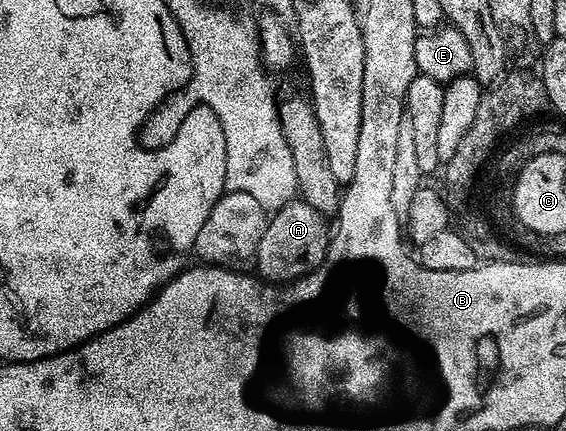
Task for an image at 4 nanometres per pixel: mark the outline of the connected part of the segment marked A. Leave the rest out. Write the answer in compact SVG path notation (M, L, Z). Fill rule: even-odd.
M292 200L286 202L280 210L274 211L268 217L265 236L261 236L261 244L257 244L257 252L253 259L253 266L256 266L258 277L268 282L288 282L292 278L299 278L308 270L314 269L322 264L327 257L327 243L329 241L328 219L317 208L313 208L308 202Z

